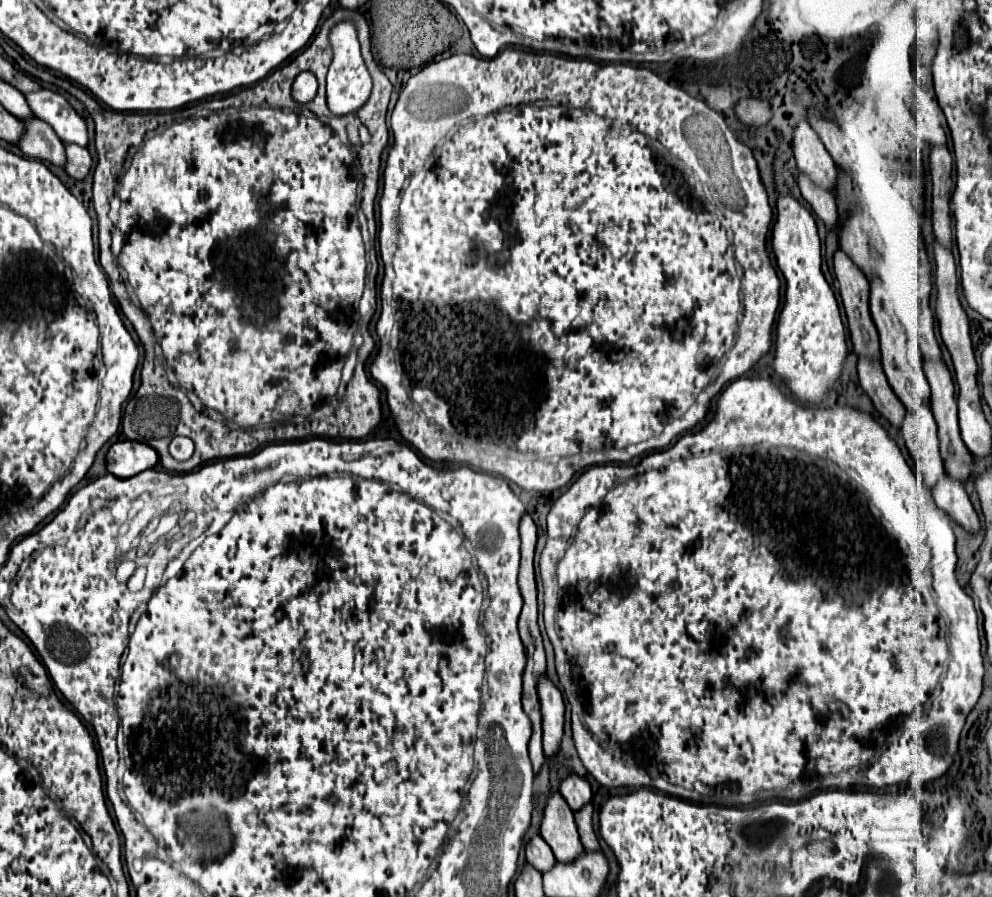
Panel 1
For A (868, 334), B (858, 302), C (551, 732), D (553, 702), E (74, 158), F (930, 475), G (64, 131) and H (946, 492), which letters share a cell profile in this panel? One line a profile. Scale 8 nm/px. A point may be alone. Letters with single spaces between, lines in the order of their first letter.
A B
C D
E
F
G
H

